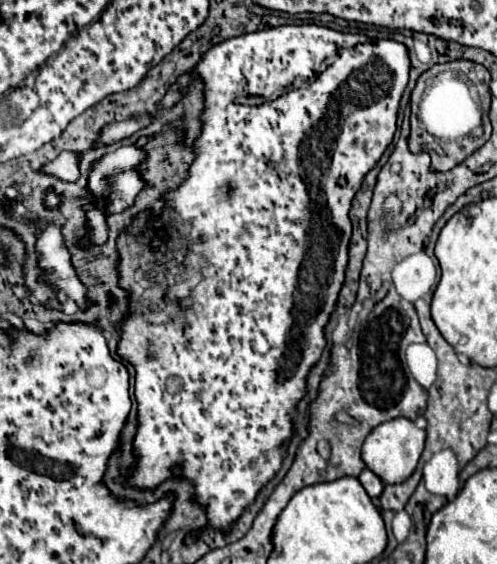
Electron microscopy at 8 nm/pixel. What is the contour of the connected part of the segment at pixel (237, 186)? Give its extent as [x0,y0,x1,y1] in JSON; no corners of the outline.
[117,25,409,535]

